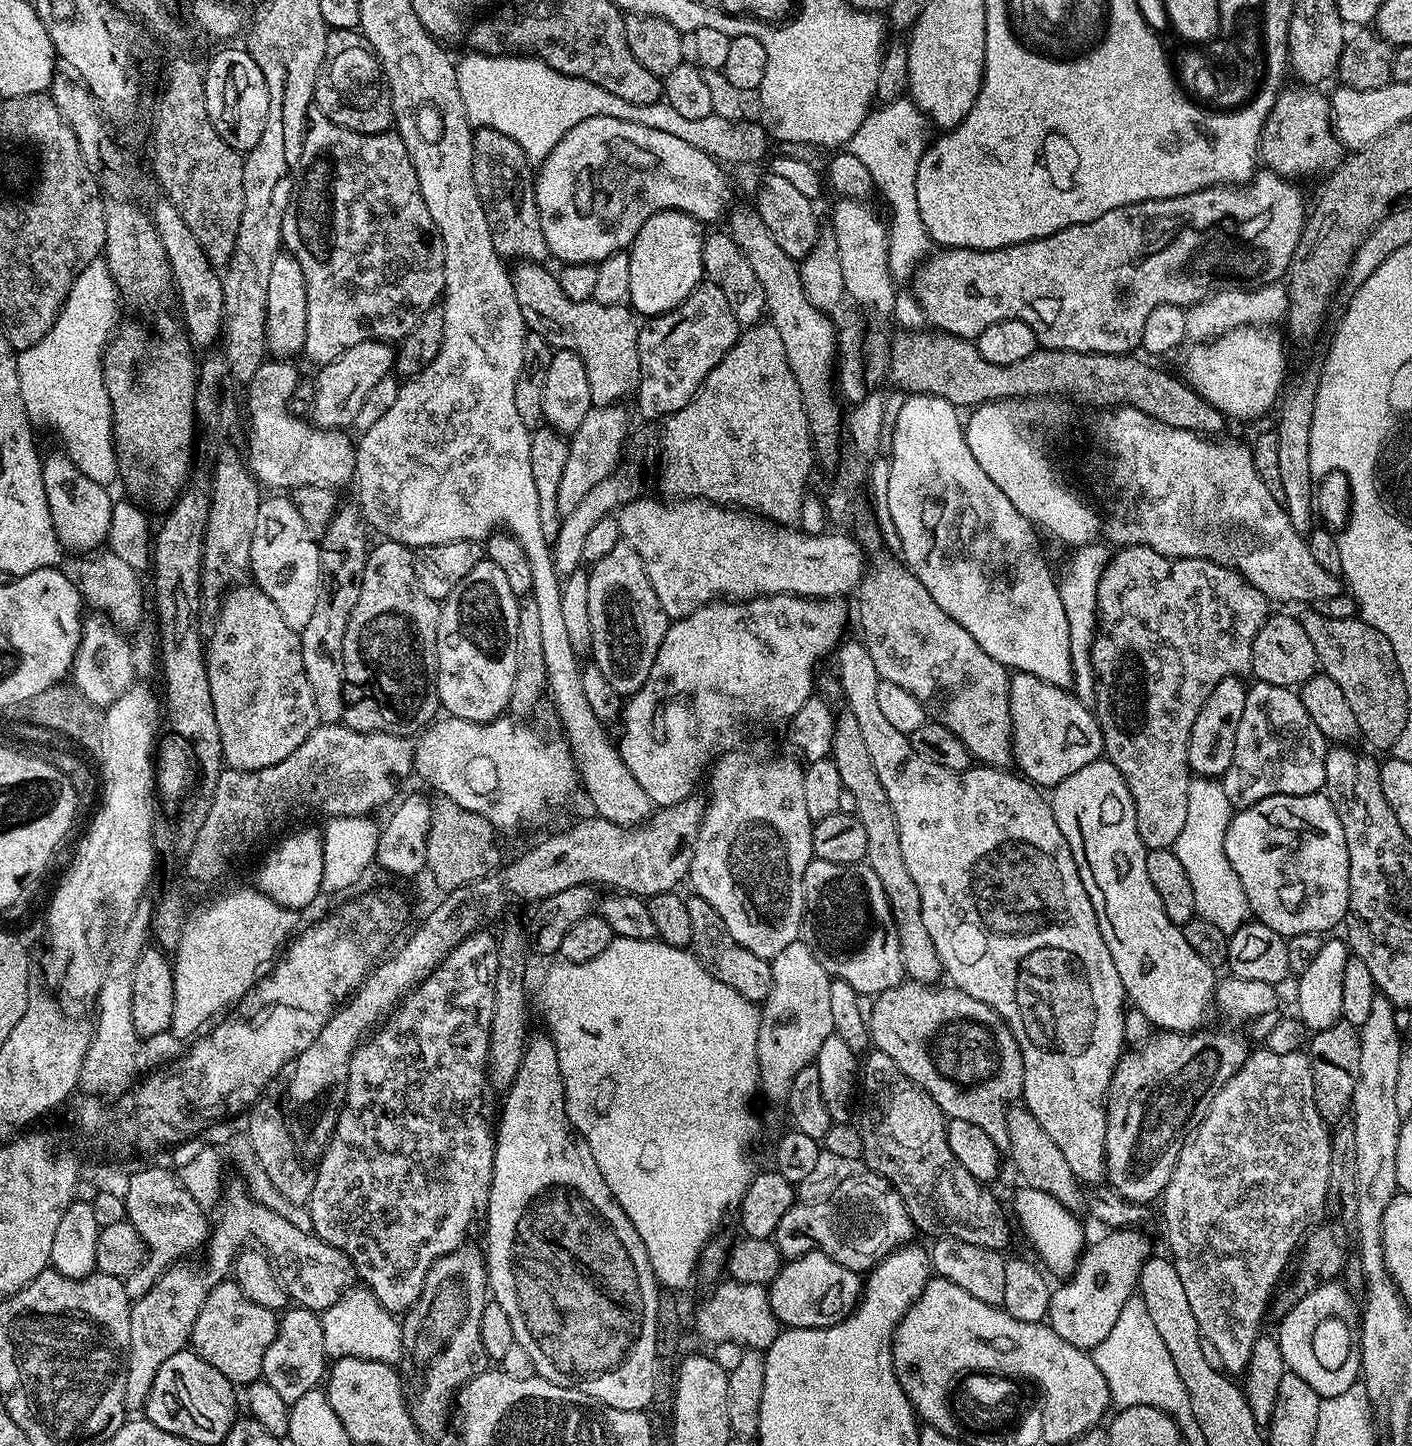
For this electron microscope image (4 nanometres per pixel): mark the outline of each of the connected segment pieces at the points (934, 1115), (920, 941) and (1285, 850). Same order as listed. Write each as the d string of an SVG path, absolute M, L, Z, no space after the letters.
M869 1051L862 1060L862 1102L864 1113L858 1119L862 1134L862 1164L869 1172L877 1172L886 1178L898 1190L902 1202L910 1214L913 1227L928 1234L930 1238L954 1237L970 1245L982 1246L984 1249L1003 1251L1010 1240L1010 1228L996 1196L987 1183L980 1183L970 1174L966 1167L958 1162L947 1142L948 1120L938 1102L926 1094L898 1066L890 1054Z
M841 712L842 714L836 716L830 759L834 766L838 766L838 774L842 774L845 791L854 796L854 815L862 822L862 826L866 826L866 862L878 874L878 878L882 878L888 895L892 917L900 935L900 949L907 979L916 980L920 984L935 985L939 981L936 979L941 979L942 976L940 959L934 950L934 942L930 942L930 934L926 934L918 886L914 886L914 878L910 878L906 858L902 856L902 841L898 838L898 818L894 818L894 806L890 806L890 798L886 798L886 786L882 786L882 781L878 779L878 770L874 770L874 758L870 758L858 721L854 719L852 712Z
M1323 794L1311 796L1267 796L1249 808L1233 815L1226 830L1226 858L1246 890L1248 911L1259 923L1270 926L1279 936L1318 932L1328 934L1348 915L1350 898L1350 854L1346 850L1346 834L1334 806Z

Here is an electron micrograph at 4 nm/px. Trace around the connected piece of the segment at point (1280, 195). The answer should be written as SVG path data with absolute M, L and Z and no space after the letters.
M1267 170L1257 171L1247 184L1236 186L1221 186L1218 188L1203 188L1194 194L1182 194L1178 198L1162 198L1161 200L1143 200L1137 204L1127 204L1121 208L1110 210L1102 214L1102 218L1094 218L1094 222L1075 224L1063 228L1049 236L1031 240L1025 244L1011 244L1009 248L995 248L989 252L979 252L973 248L940 248L933 251L917 267L914 273L914 295L924 310L925 321L935 326L941 333L961 336L966 340L975 341L977 336L986 330L986 326L994 326L994 322L1003 320L1021 320L1034 330L1036 343L1042 348L1054 350L1068 350L1078 352L1097 352L1106 355L1132 354L1140 348L1142 330L1146 326L1146 318L1154 306L1173 304L1182 309L1195 306L1208 299L1213 292L1220 289L1243 288L1245 290L1263 289L1263 284L1272 284L1275 280L1283 281L1286 273L1292 266L1294 250L1304 232L1306 219L1306 204L1300 193L1299 183L1293 182L1287 176L1280 176L1276 172Z

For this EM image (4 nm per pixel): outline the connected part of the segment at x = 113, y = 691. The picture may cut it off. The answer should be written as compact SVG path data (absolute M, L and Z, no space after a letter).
M92 614L85 619L84 633L80 635L80 648L72 663L71 683L89 703L97 706L112 704L123 692L132 687L136 676L136 660L123 631L107 616Z

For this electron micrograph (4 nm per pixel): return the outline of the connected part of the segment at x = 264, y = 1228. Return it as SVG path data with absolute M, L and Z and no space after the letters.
M247 1183L232 1184L229 1188L227 1185L215 1212L214 1223L208 1234L208 1243L202 1252L204 1264L188 1264L192 1262L173 1264L160 1275L158 1282L154 1282L154 1286L150 1286L150 1290L146 1290L146 1294L142 1294L142 1298L131 1301L130 1350L128 1351L126 1394L124 1395L124 1406L129 1413L136 1414L143 1409L146 1398L150 1394L150 1386L154 1386L154 1378L158 1375L158 1370L162 1370L162 1362L166 1362L170 1354L178 1354L189 1347L192 1327L198 1318L198 1310L202 1310L202 1302L206 1302L209 1290L233 1271L236 1257L245 1246L253 1242L259 1245L268 1259L272 1261L275 1275L277 1277L280 1275L285 1290L296 1299L293 1301L299 1307L308 1308L312 1312L323 1314L327 1308L334 1306L334 1302L338 1302L338 1298L352 1291L357 1283L356 1267L352 1265L352 1259L345 1252L338 1250L338 1246L330 1246L322 1242L311 1230L304 1233L294 1221L287 1220L289 1217L285 1213L275 1212L273 1208L267 1208L265 1204L259 1203L252 1195Z

